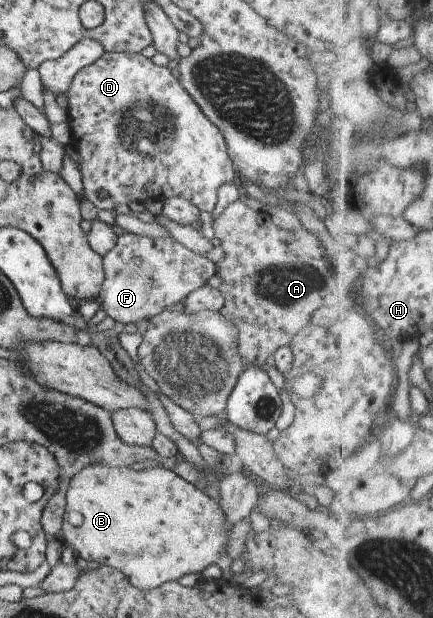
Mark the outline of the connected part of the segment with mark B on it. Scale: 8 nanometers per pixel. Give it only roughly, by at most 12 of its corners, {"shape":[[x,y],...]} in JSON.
{"shape":[[171,467],[81,469],[58,540],[149,590],[230,566]]}

